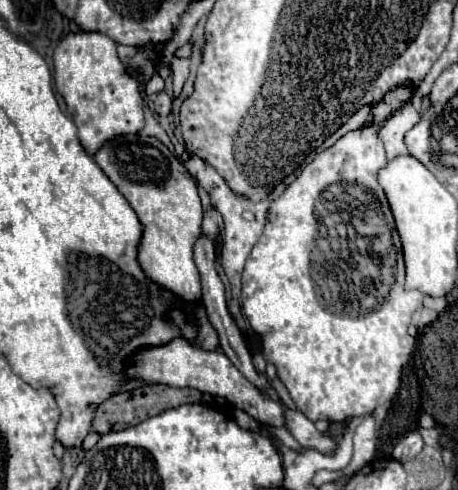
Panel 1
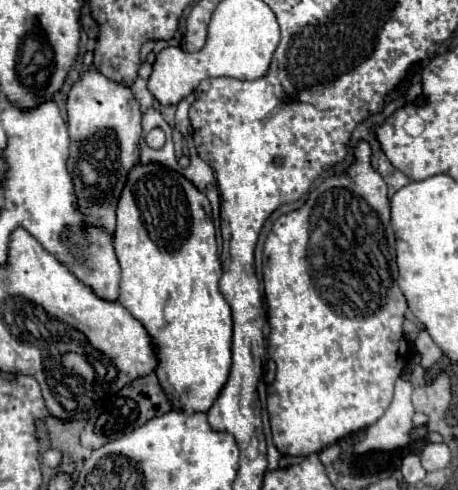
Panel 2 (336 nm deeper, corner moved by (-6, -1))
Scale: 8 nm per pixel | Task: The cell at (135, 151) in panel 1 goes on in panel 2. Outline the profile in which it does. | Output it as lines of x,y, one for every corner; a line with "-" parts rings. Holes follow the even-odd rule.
156,162
136,164
120,194
116,218
114,248
122,266
120,304
144,324
154,340
156,354
160,356
160,368
156,368
156,374
160,384
164,384
164,392
168,392
168,398
172,400
172,408
188,414
208,412
220,394
232,364
232,316
230,306
218,288
222,266
214,238
210,202
180,172

